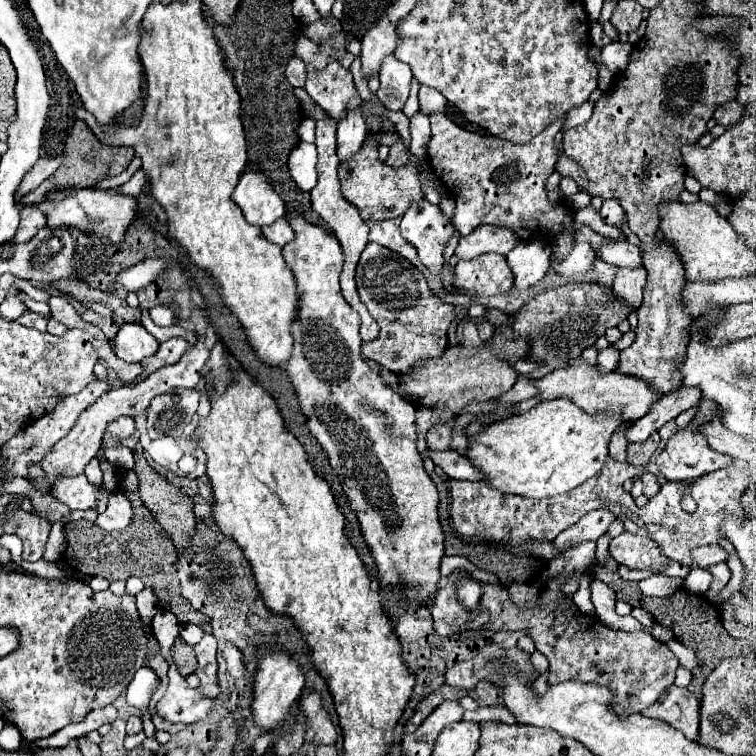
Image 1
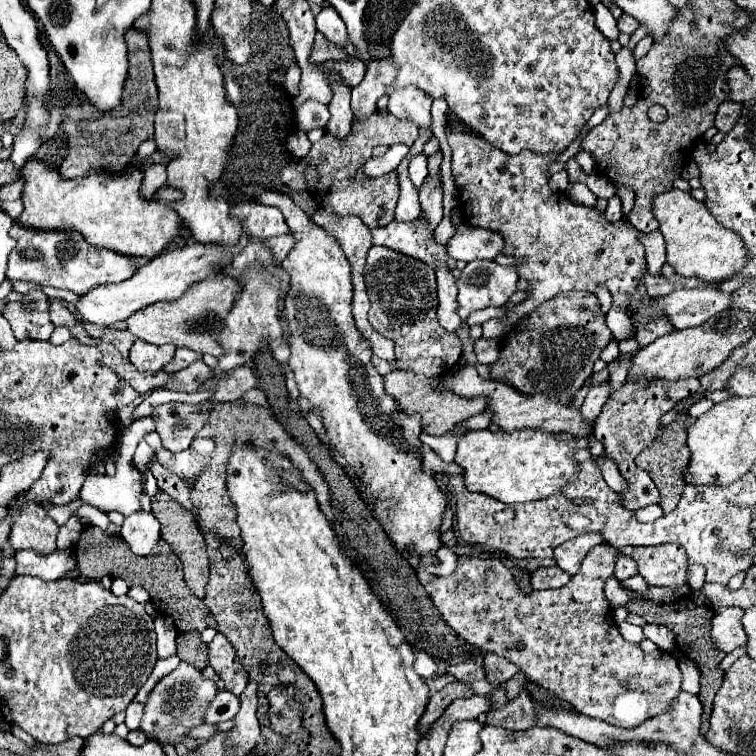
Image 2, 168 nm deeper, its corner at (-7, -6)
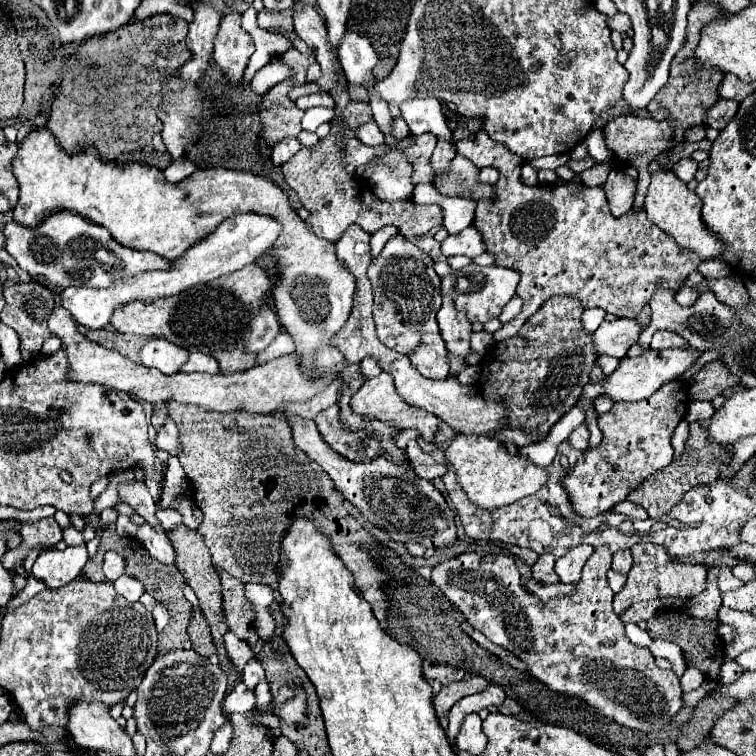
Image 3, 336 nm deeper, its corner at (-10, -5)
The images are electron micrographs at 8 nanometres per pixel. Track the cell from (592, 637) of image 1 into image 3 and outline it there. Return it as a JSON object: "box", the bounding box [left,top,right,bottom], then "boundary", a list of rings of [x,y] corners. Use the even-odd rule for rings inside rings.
{"box":[430,550,682,734],"boundary":[[[594,550],[582,570],[578,590],[566,598],[556,598],[548,604],[540,604],[536,596],[528,594],[522,588],[520,572],[514,564],[514,558],[506,554],[460,554],[434,566],[430,580],[444,592],[444,596],[464,614],[464,618],[476,630],[480,630],[494,644],[510,650],[514,656],[524,660],[530,666],[530,674],[548,684],[550,690],[582,698],[614,722],[624,724],[632,730],[640,730],[644,734],[654,734],[664,728],[664,724],[670,722],[670,718],[682,708],[680,680],[672,670],[658,668],[650,650],[628,642],[624,634],[624,622],[620,622],[620,618],[612,610],[614,592],[610,590],[606,580],[610,564],[610,550]]]}

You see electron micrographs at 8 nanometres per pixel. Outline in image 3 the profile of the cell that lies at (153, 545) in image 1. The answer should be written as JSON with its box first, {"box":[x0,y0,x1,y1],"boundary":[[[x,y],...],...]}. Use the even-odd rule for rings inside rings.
{"box":[98,526,192,654],"boundary":[[[108,526],[106,530],[102,530],[100,534],[100,546],[98,546],[100,552],[106,552],[106,550],[114,550],[118,552],[120,556],[124,556],[126,560],[126,574],[140,580],[146,588],[146,592],[150,596],[156,598],[156,602],[160,602],[166,610],[168,610],[168,626],[162,628],[158,632],[158,650],[159,653],[165,654],[172,650],[178,650],[182,648],[182,642],[188,638],[186,634],[186,628],[188,628],[190,622],[190,614],[192,614],[192,604],[184,598],[182,590],[184,590],[184,578],[182,574],[178,572],[178,568],[172,564],[172,566],[166,566],[166,564],[160,564],[158,560],[154,560],[150,554],[146,552],[132,552],[130,550],[130,538],[120,538],[114,530],[114,526]]]}

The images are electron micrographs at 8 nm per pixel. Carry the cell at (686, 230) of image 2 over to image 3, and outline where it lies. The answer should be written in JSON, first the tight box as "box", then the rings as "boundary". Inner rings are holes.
{"box":[644,170,726,260],"boundary":[[[672,170],[652,172],[652,182],[648,186],[648,194],[646,194],[646,200],[644,200],[644,210],[648,212],[650,222],[654,222],[666,234],[674,236],[678,246],[700,254],[702,260],[718,258],[720,254],[724,254],[724,250],[726,250],[724,242],[716,240],[714,234],[710,230],[706,230],[704,222],[702,222],[702,216],[700,216],[702,200],[692,190],[688,190],[686,184],[682,180],[678,180]]]}

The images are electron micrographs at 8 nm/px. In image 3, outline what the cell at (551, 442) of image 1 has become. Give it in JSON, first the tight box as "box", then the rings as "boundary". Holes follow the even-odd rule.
{"box":[444,434,544,510],"boundary":[[[456,434],[450,446],[444,450],[444,456],[446,462],[452,464],[458,484],[462,486],[466,496],[484,510],[508,506],[528,494],[534,494],[534,490],[540,490],[540,486],[544,486],[544,468],[526,462],[526,458],[520,454],[512,456],[504,444],[490,440],[488,436]]]}

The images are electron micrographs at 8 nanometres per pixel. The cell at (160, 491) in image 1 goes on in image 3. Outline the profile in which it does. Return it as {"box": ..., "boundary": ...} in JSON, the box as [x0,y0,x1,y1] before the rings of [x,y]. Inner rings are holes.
{"box":[174,524,228,644],"boundary":[[[184,524],[174,528],[174,550],[176,550],[176,568],[180,570],[180,574],[184,576],[186,584],[192,586],[192,590],[196,592],[198,600],[200,600],[200,608],[204,612],[204,616],[208,618],[210,626],[214,626],[214,644],[222,642],[222,636],[228,632],[228,624],[226,624],[226,616],[222,610],[222,586],[220,586],[220,576],[216,572],[216,568],[210,562],[210,552],[204,546],[204,540],[200,538],[198,530],[190,530]]]}

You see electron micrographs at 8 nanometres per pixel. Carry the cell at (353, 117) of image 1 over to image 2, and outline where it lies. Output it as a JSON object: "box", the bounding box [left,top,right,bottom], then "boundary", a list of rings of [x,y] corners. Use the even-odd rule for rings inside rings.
{"box":[351,55,397,121],"boundary":[[[391,55],[381,59],[371,59],[363,81],[353,87],[351,111],[357,121],[365,121],[377,111],[377,99],[387,93],[389,85],[395,81],[397,65]]]}

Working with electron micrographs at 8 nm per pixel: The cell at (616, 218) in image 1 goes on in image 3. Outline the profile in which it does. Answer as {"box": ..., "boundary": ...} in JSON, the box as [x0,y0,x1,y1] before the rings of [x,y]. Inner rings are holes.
{"box":[604,170,636,216],"boundary":[[[612,170],[606,184],[604,184],[608,206],[614,216],[622,216],[634,206],[634,194],[636,194],[636,180],[626,176],[622,170]]]}

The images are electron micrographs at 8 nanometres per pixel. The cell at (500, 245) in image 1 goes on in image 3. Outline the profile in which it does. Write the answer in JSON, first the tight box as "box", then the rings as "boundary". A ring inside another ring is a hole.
{"box":[442,226,484,258],"boundary":[[[474,226],[464,228],[462,232],[448,236],[442,242],[442,254],[444,256],[468,256],[468,258],[476,258],[484,252],[484,240],[480,238],[480,232]]]}

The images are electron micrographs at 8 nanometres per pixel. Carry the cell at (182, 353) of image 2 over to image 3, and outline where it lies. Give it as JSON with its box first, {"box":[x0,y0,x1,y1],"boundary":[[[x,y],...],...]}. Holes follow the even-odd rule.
{"box":[182,352,220,376],"boundary":[[[194,352],[190,354],[190,360],[182,366],[182,372],[206,372],[214,376],[214,374],[220,374],[220,366],[212,356]]]}

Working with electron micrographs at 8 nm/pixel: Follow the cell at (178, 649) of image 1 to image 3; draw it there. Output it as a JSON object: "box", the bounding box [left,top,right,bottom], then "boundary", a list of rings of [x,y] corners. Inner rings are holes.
{"box":[188,616,212,658],"boundary":[[[192,616],[190,618],[190,626],[188,626],[188,636],[192,640],[192,648],[196,652],[200,652],[202,656],[210,658],[212,656],[212,634],[210,628],[206,624],[204,616]]]}

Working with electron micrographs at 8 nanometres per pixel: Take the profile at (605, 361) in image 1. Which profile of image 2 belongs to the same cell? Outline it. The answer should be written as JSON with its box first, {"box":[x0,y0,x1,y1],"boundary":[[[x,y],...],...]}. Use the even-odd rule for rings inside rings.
{"box":[581,381,611,421],"boundary":[[[601,381],[589,387],[589,393],[581,405],[581,415],[585,415],[585,419],[595,421],[597,415],[601,413],[601,407],[605,405],[605,401],[611,395],[611,383],[609,381]]]}

